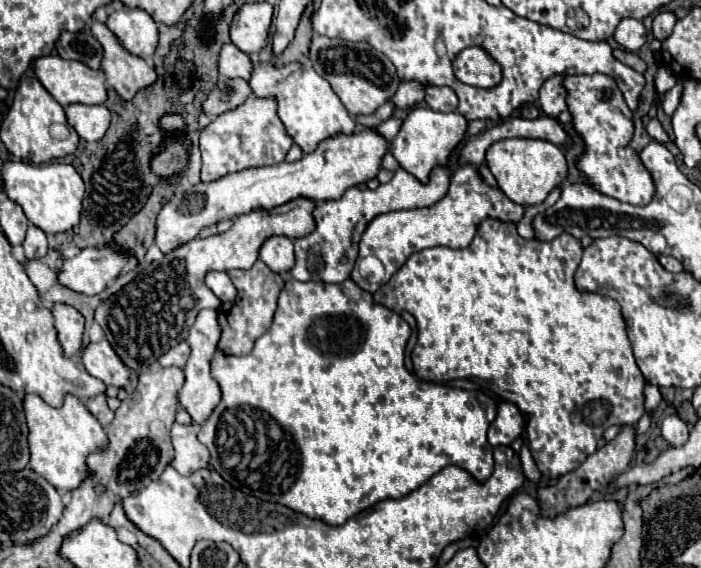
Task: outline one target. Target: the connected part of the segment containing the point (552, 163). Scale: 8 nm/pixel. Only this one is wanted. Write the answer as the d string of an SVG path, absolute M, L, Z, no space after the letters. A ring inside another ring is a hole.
M541 139L497 141L487 151L487 165L499 183L499 189L519 205L539 205L547 195L567 179L567 161L563 151Z

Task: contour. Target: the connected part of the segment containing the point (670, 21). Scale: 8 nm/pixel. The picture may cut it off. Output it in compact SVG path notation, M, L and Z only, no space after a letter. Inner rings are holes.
M665 11L665 13L659 13L655 19L653 19L653 35L655 39L659 41L665 41L671 31L673 31L673 25L675 25L675 15Z

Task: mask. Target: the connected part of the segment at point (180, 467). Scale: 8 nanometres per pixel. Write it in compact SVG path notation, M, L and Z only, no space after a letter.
M175 423L171 429L171 439L175 447L175 461L171 463L181 475L191 475L209 465L207 447L197 439L199 425L179 425Z

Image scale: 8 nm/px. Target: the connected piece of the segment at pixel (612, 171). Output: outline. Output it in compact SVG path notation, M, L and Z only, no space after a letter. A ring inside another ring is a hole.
M603 73L573 75L563 79L567 91L567 107L573 117L573 129L583 139L583 153L575 161L577 169L589 179L599 193L629 205L647 205L655 195L655 183L639 158L628 146L634 133L633 113L627 107L615 79Z

